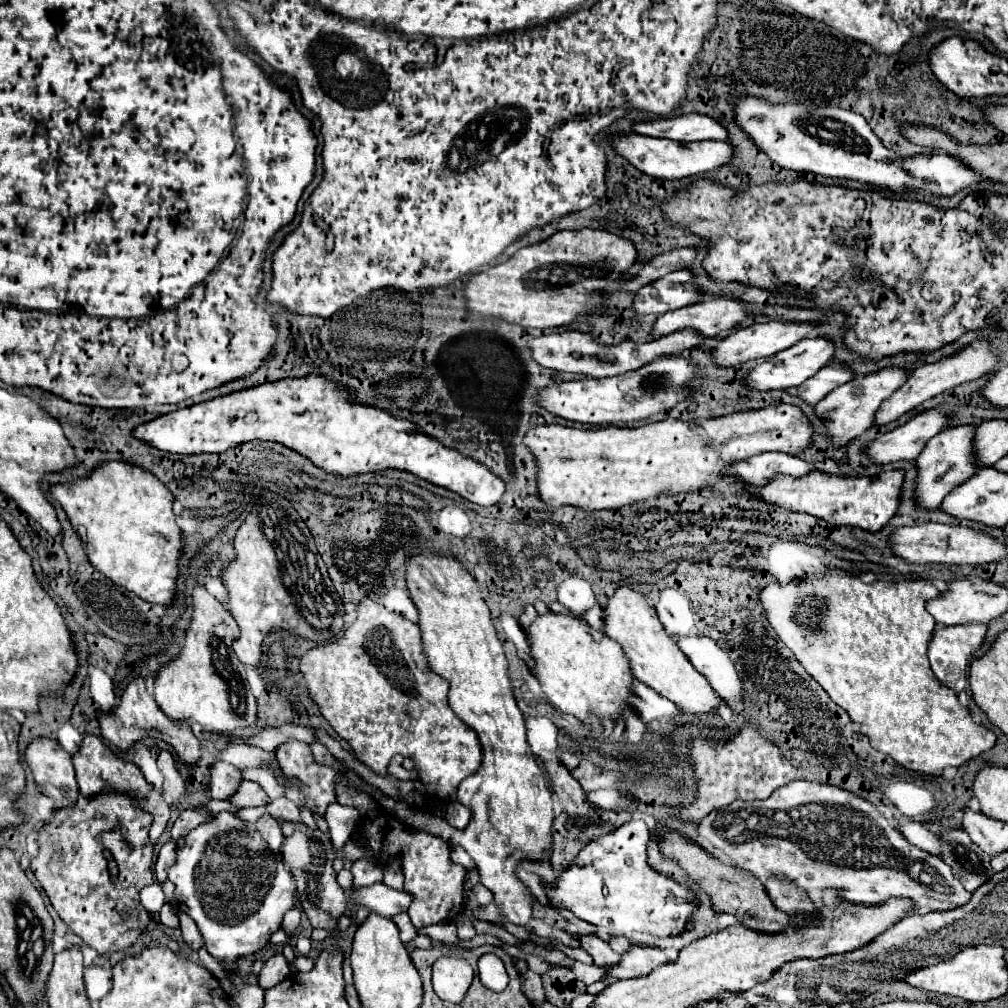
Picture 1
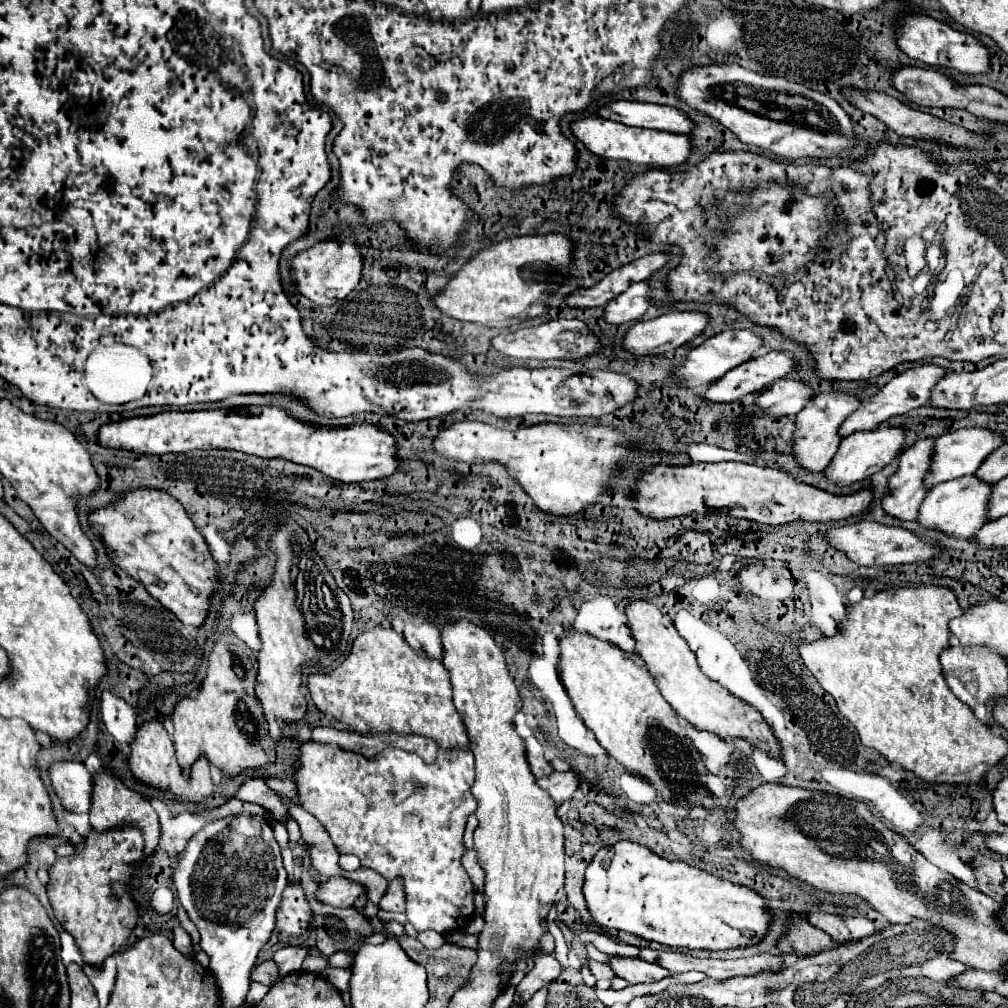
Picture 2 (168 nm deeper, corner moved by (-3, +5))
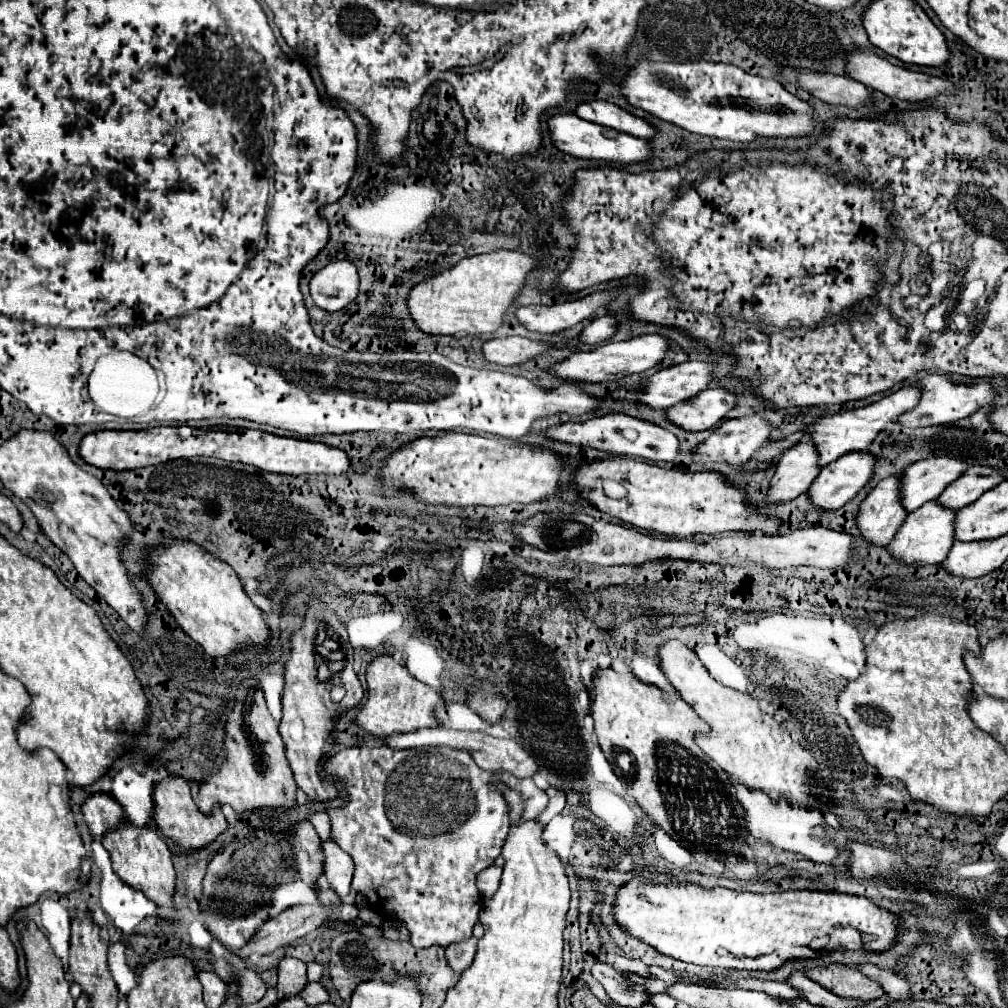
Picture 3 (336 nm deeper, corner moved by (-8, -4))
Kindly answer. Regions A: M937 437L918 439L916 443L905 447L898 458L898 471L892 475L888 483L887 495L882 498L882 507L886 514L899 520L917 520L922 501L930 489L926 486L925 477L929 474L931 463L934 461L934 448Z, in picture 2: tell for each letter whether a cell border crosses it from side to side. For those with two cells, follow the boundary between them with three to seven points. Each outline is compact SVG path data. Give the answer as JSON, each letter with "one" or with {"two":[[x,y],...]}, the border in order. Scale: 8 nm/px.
{"A":"one"}

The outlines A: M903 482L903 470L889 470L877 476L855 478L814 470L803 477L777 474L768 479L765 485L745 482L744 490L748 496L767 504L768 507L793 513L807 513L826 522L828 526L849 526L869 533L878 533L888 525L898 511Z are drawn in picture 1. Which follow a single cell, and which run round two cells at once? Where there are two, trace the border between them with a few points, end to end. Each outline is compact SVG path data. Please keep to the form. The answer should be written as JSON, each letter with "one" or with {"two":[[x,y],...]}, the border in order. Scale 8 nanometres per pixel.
{"A":"one"}

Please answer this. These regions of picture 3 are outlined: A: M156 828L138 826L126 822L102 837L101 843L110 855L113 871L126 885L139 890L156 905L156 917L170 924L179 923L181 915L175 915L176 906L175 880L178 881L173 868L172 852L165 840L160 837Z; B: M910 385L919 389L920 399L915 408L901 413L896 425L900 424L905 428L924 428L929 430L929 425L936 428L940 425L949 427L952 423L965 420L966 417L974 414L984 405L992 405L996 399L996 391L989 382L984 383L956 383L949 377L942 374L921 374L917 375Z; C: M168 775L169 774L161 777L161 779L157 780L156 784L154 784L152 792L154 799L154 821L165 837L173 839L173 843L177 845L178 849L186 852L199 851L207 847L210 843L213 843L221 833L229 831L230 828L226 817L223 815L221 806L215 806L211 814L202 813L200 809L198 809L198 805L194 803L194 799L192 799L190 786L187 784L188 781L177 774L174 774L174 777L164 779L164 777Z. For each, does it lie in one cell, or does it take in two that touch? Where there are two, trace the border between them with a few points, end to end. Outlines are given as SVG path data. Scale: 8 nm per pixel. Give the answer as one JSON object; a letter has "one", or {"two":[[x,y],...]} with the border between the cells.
{"A":"one","B":"one","C":"one"}

